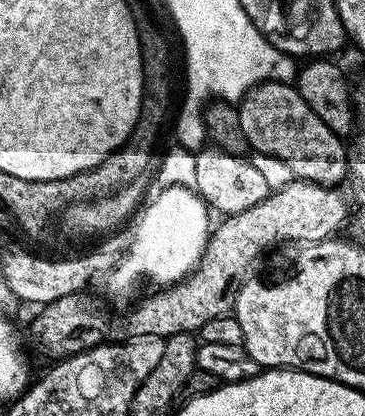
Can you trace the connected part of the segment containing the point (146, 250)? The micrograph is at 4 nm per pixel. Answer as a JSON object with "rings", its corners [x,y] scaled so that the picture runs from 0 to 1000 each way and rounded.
{"rings":[[[460,445],[447,452],[452,459],[392,505],[370,519],[367,538],[373,548],[362,555],[362,587],[351,594],[351,606],[340,613],[340,625],[329,632],[329,644],[310,649],[301,666],[307,680],[329,700],[351,700],[373,678],[384,661],[405,661],[405,671],[430,692],[466,690],[477,680],[493,680],[518,656],[545,637],[553,608],[564,599],[575,572],[575,500],[534,457],[515,445]]]}

